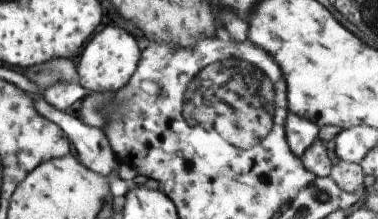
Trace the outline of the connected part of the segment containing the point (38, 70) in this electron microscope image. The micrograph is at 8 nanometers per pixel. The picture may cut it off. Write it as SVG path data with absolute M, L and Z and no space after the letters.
M55 57L24 68L21 74L42 91L56 82L75 83L78 78L75 62L75 58Z

